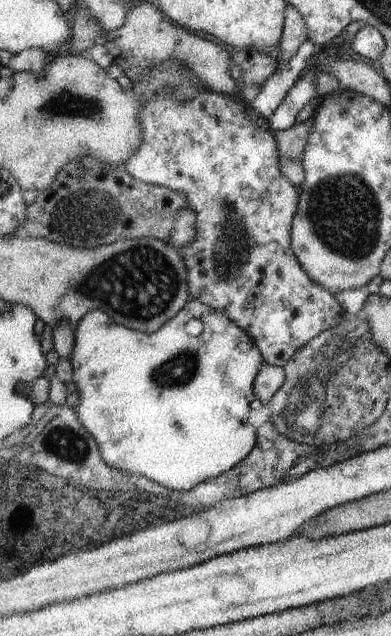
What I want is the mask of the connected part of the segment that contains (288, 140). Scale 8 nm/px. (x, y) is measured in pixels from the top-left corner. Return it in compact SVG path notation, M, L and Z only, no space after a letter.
M311 118L304 123L296 122L288 130L274 131L281 158L285 157L296 161L303 160L303 153L312 126L313 119Z

